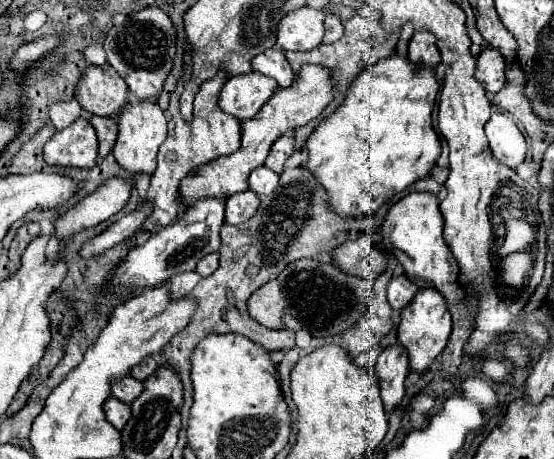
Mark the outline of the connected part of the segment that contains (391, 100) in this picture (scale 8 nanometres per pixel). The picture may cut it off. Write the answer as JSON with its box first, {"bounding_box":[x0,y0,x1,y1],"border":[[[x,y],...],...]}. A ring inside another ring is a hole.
{"bounding_box":[305,31,441,215],"border":[[[415,31],[409,41],[409,61],[393,53],[389,59],[367,67],[347,91],[343,105],[323,119],[309,135],[305,147],[309,153],[307,169],[315,175],[317,183],[327,191],[327,203],[337,215],[373,215],[391,195],[405,191],[415,181],[429,175],[435,161],[441,155],[439,135],[431,125],[431,111],[439,91],[433,67],[439,65],[441,55],[437,51],[437,41],[427,31]]]}

